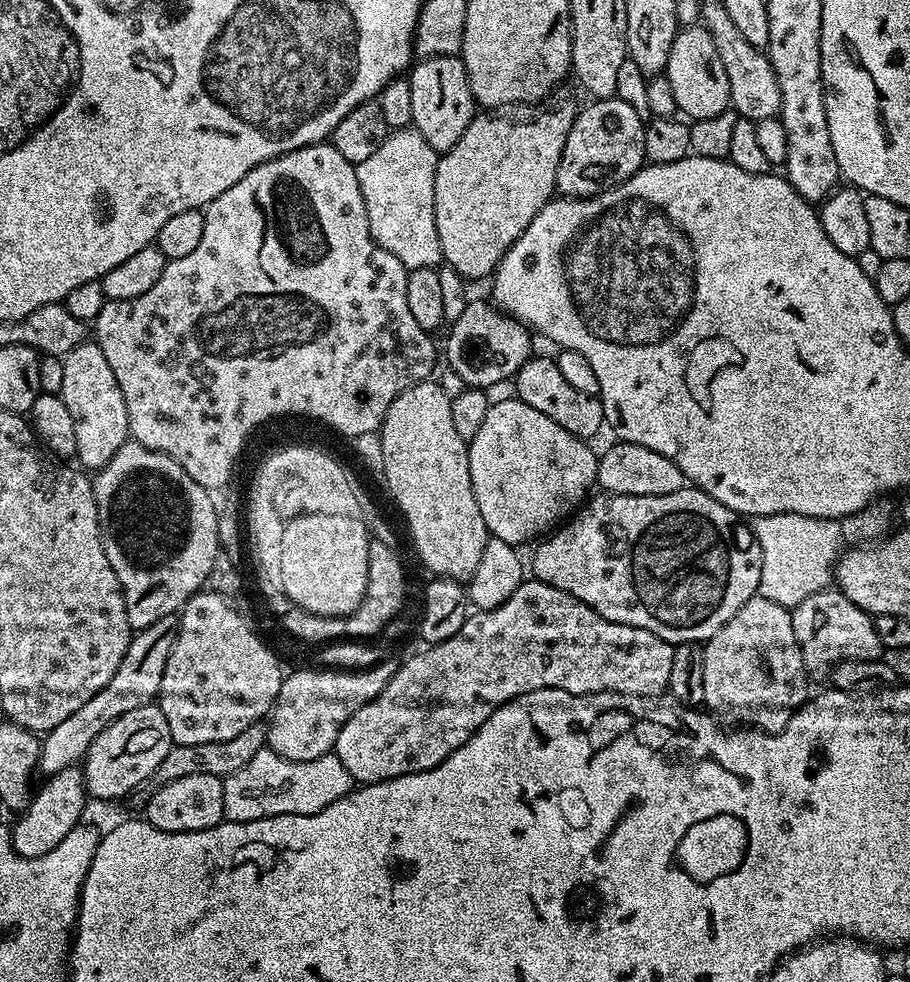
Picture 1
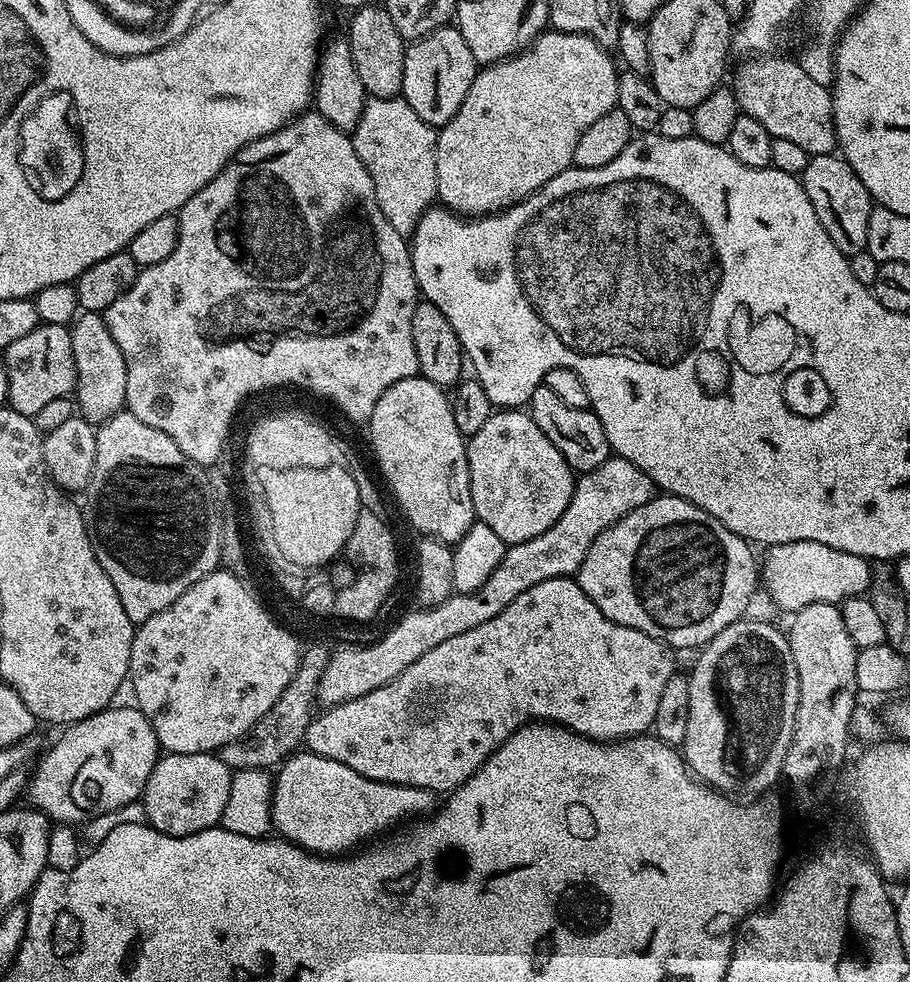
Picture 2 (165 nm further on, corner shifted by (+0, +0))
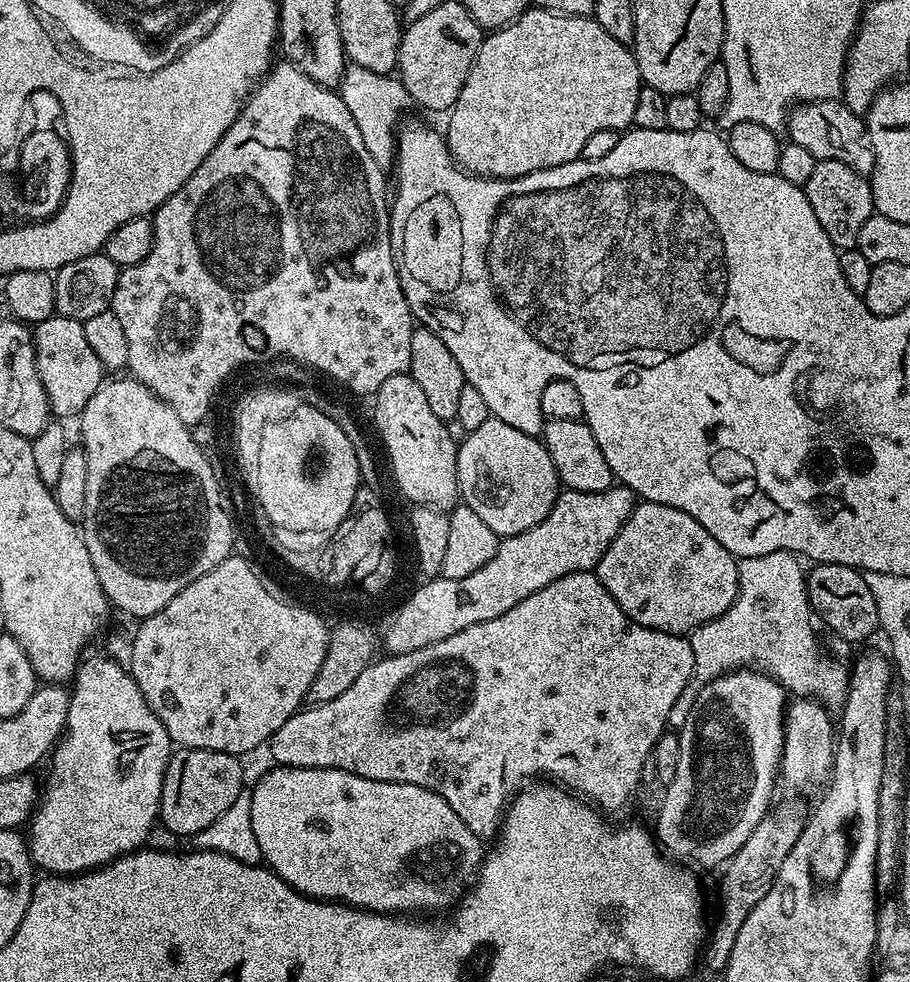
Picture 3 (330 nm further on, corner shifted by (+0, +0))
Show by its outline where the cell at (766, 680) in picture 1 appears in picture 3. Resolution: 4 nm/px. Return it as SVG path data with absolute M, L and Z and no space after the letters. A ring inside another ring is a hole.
M737 668L731 672L724 673L723 676L714 678L710 683L703 685L695 693L696 701L694 706L683 717L684 729L679 729L678 735L680 745L682 746L682 755L678 757L678 770L675 771L674 780L667 787L662 806L658 809L660 816L656 820L654 827L654 836L658 841L659 847L673 861L679 862L683 867L689 870L701 870L700 868L716 868L727 865L738 850L742 850L742 842L754 834L758 822L773 807L772 787L778 784L778 773L780 771L780 759L784 753L784 718L786 715L786 693L782 685L772 676L766 675L765 672L757 672L751 668Z

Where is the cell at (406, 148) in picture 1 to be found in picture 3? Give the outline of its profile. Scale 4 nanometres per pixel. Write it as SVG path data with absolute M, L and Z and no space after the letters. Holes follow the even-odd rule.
M349 63L344 69L338 91L350 114L354 114L354 122L358 122L358 130L362 134L362 142L366 142L366 150L370 150L370 158L374 158L380 168L391 169L396 158L400 115L404 107L410 104L404 83L395 75L374 74L374 70L365 70L363 66Z

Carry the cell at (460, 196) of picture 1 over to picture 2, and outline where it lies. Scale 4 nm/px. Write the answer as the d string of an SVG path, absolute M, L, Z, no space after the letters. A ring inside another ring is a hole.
M545 30L524 51L517 52L507 60L481 67L476 73L470 90L466 90L466 98L462 98L462 106L458 106L458 114L454 114L454 118L450 118L450 122L446 122L436 133L436 194L439 203L452 212L469 218L502 212L506 208L513 208L515 204L520 204L526 197L533 196L543 184L550 182L550 178L573 167L574 146L578 146L578 138L582 138L582 134L586 134L586 130L590 130L590 126L594 126L594 122L598 122L602 114L616 108L617 98L618 64L613 53L582 34Z

